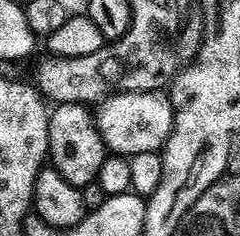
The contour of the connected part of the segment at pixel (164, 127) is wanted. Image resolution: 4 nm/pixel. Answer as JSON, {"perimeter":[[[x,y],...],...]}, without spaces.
{"perimeter":[[[165,92],[117,93],[101,102],[96,120],[107,150],[127,159],[137,153],[156,153],[166,144],[174,126],[174,104]]]}

